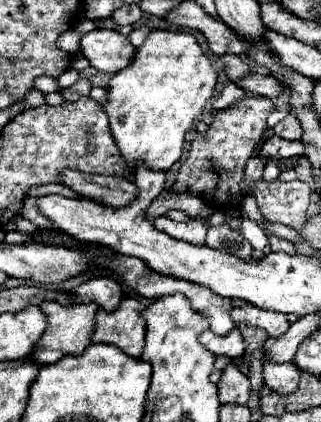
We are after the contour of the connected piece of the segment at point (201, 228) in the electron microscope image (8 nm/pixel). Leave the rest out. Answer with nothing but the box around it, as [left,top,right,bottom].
[154,216,208,244]

